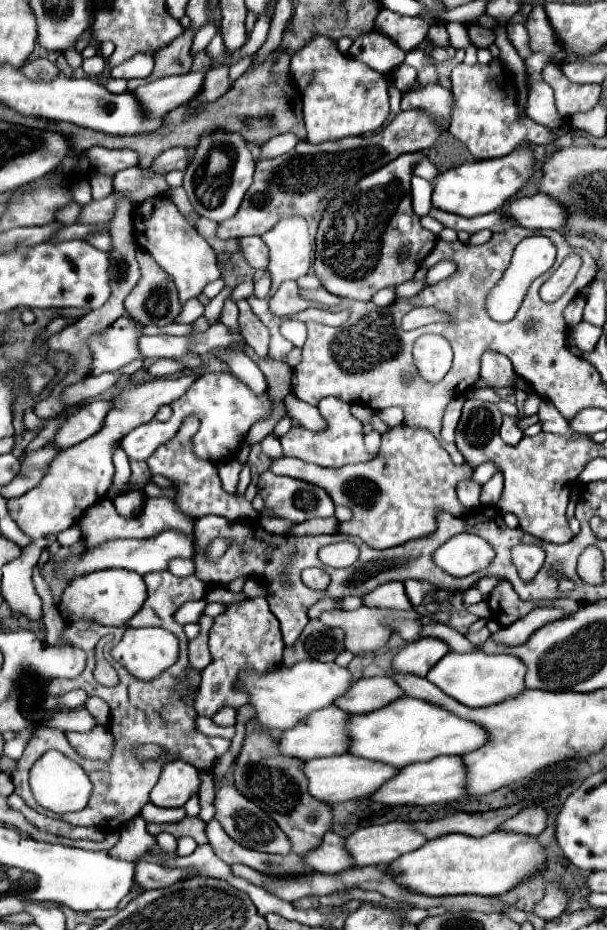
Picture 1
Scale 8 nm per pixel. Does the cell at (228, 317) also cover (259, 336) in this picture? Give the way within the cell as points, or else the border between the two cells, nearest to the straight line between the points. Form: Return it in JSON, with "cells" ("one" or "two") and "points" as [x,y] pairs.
{"cells":"two","points":[[236,303],[239,310],[239,333]]}

